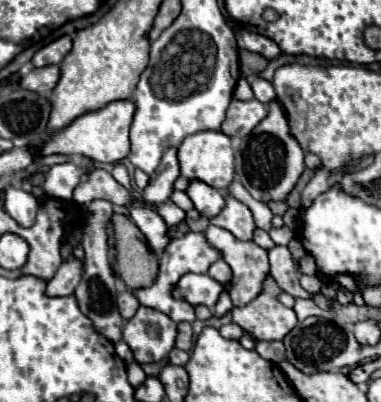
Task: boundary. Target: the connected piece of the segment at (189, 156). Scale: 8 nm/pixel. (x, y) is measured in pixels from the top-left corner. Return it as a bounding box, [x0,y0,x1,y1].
[174,131,234,191]

